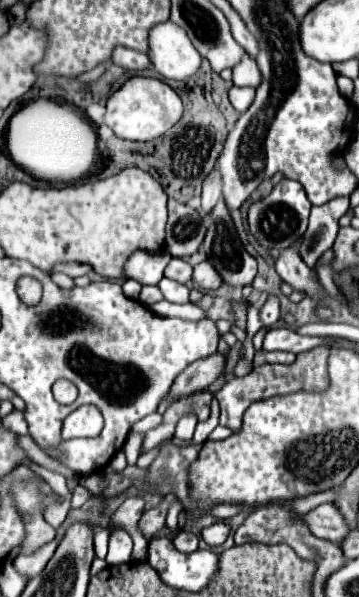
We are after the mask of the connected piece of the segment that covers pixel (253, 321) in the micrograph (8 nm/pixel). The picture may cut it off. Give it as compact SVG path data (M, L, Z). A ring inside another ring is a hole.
M262 294L262 296L260 296L260 300L258 300L250 310L248 310L248 326L246 326L246 330L252 330L252 334L256 334L256 332L260 330L260 326L262 326L262 324L260 324L260 320L258 320L258 310L260 310L260 306L264 304L264 300L266 300L266 298L268 298L268 296L266 296L266 294Z

